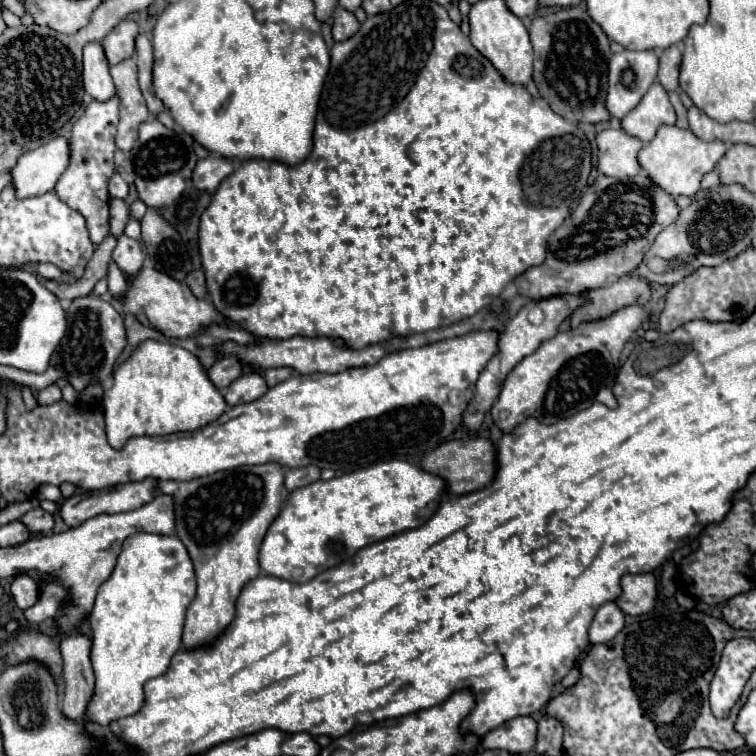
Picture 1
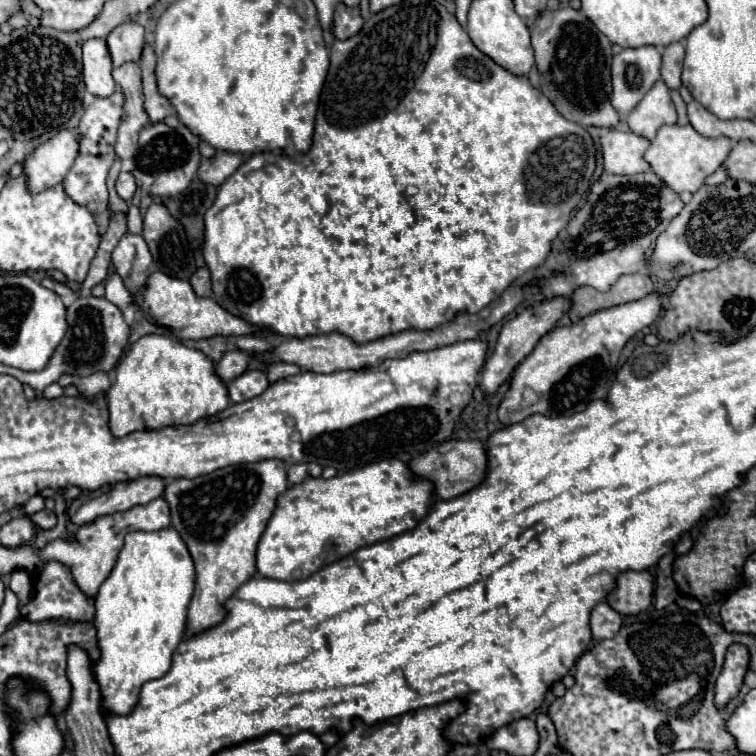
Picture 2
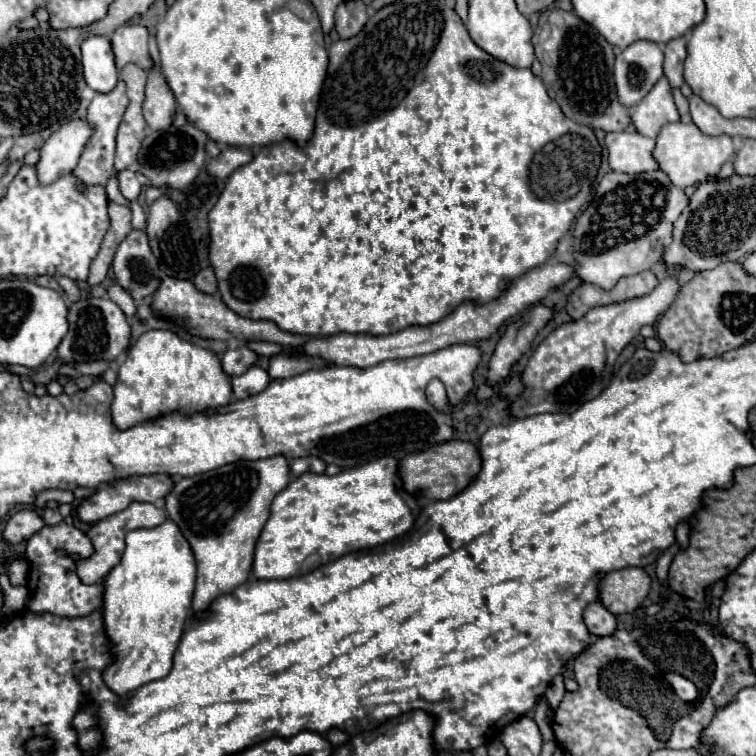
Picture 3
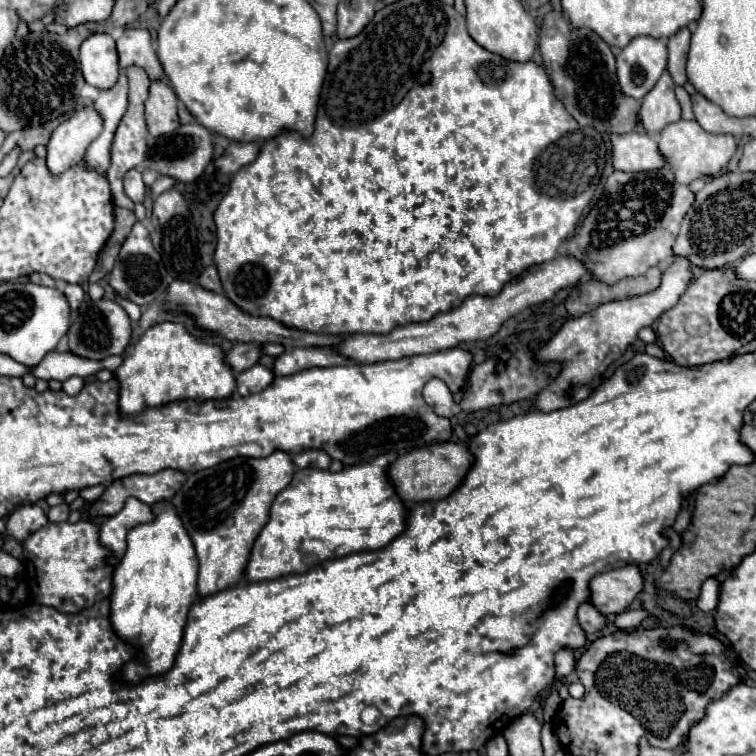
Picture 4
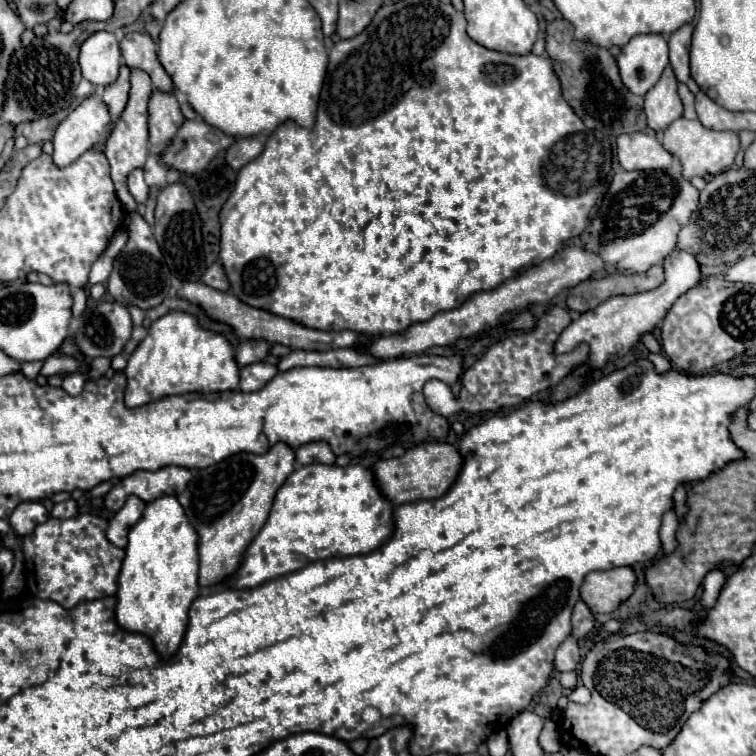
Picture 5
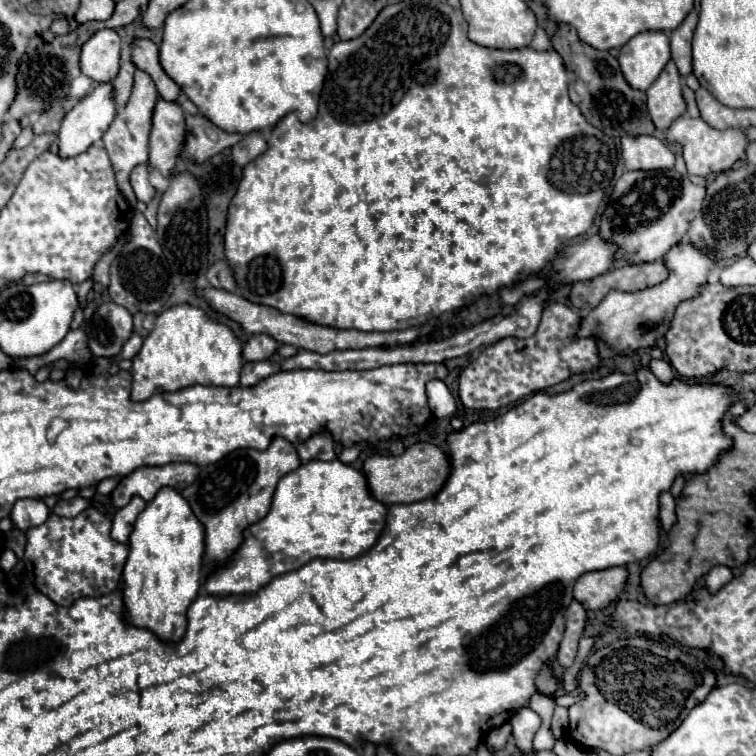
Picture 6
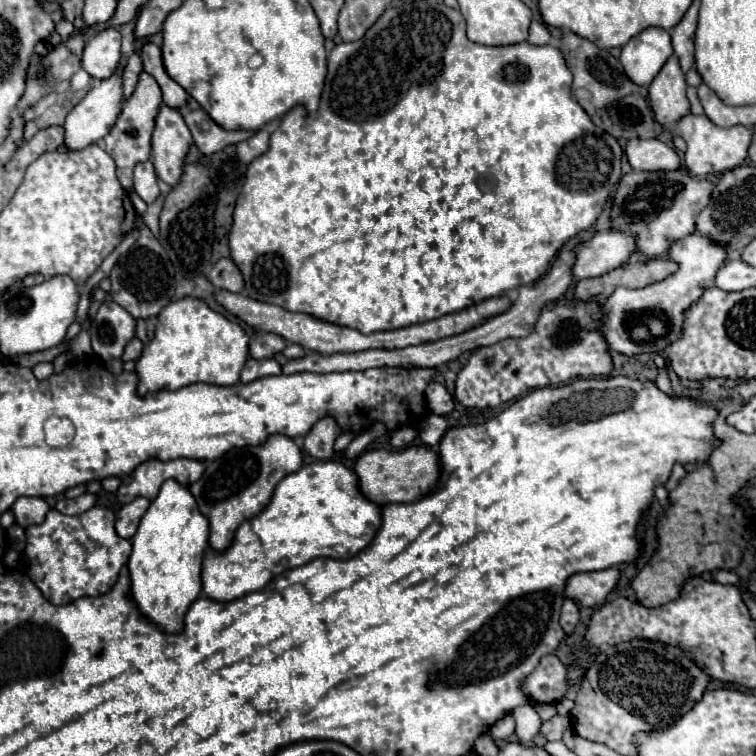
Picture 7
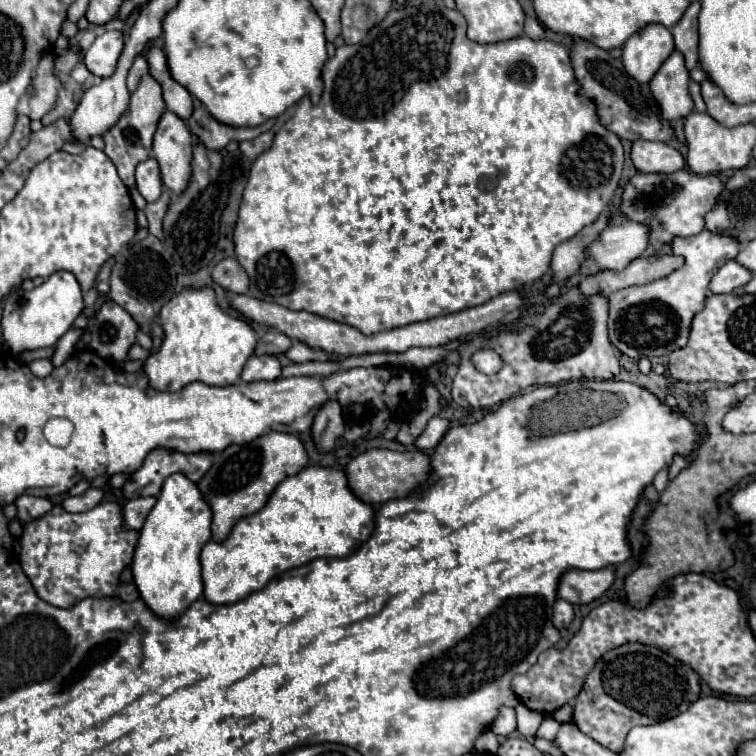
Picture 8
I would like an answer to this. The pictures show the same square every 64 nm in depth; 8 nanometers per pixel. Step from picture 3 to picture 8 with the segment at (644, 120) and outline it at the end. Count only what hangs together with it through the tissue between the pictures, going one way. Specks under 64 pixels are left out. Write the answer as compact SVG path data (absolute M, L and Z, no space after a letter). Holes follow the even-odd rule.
M672 52L650 80L650 90L662 108L662 116L670 122L688 116L694 110L694 102L688 94L690 72L680 52Z

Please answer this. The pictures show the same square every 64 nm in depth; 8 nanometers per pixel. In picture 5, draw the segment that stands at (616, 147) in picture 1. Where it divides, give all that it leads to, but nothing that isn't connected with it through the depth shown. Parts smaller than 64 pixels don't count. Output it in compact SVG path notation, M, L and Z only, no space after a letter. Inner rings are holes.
M648 132L618 136L618 162L624 170L658 170L668 168L674 156Z

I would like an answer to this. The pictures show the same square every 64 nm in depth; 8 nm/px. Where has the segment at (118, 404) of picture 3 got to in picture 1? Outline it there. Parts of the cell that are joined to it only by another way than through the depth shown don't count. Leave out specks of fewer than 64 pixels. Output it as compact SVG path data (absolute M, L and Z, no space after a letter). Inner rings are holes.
M144 340L116 368L114 386L102 396L106 434L114 448L122 448L132 436L164 436L196 430L216 420L226 408L224 396L210 382L200 360L170 342Z

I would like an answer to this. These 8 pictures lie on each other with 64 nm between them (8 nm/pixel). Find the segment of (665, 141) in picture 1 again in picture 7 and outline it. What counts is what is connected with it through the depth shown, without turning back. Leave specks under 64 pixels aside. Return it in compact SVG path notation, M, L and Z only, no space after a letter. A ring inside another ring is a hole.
M704 114L684 116L678 126L672 130L674 136L682 136L688 144L684 154L684 164L694 176L708 176L708 174L722 174L726 170L732 170L736 166L742 166L748 156L748 146L752 144L754 128L748 126L732 126L732 128L720 128L712 124Z

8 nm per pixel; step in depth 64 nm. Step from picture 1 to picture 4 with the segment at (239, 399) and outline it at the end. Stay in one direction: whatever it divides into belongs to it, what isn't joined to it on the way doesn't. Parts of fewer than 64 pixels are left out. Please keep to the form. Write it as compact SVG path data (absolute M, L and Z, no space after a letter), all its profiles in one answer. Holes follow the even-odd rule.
M254 364L252 368L236 374L238 394L240 396L248 396L252 392L262 392L272 380L274 380L272 368L266 368L262 364Z

